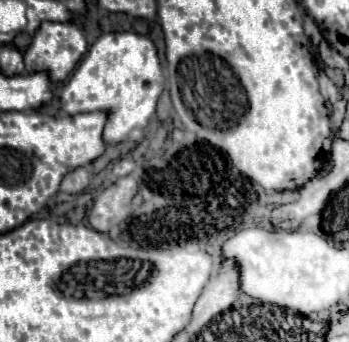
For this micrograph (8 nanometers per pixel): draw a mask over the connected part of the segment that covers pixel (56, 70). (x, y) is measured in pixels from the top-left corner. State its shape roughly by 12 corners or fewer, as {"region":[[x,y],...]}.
{"region":[[43,21],[27,73],[65,81],[89,45],[79,21]]}

